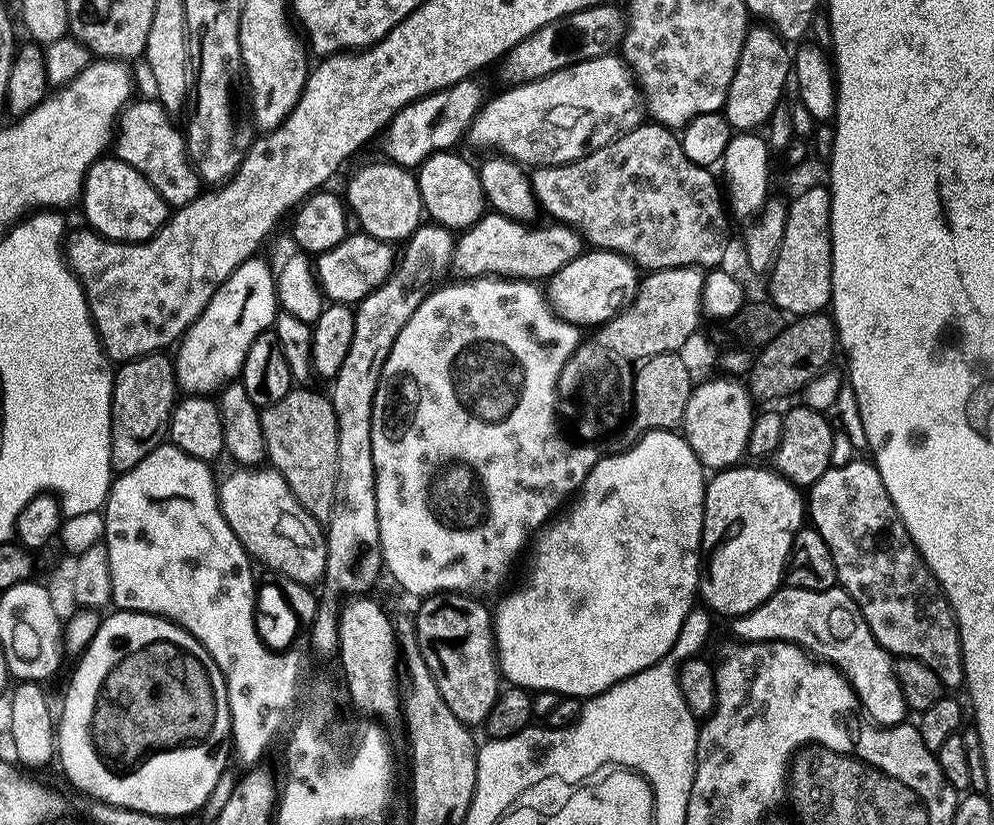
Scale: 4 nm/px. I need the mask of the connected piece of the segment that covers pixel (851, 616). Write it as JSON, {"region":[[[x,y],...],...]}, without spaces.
{"region":[[[781,588],[762,606],[731,621],[735,639],[753,644],[767,640],[785,640],[798,645],[815,659],[833,666],[848,679],[860,699],[863,715],[881,728],[893,728],[909,719],[910,709],[902,694],[902,686],[896,677],[896,665],[892,653],[874,638],[866,618],[862,618],[860,607],[843,588],[826,590],[802,590]]]}

